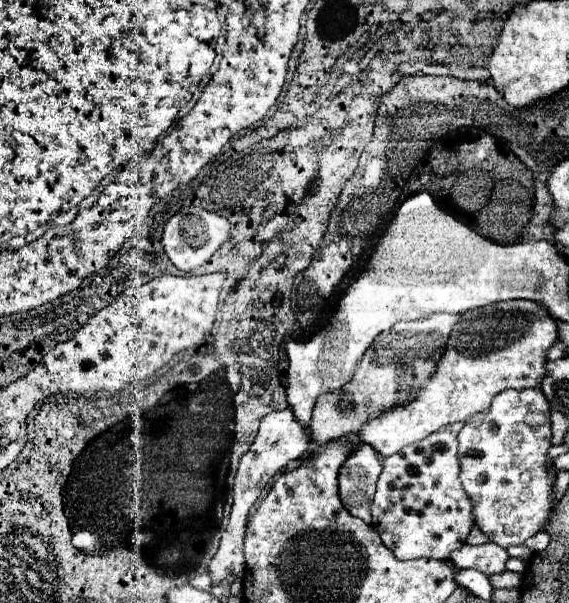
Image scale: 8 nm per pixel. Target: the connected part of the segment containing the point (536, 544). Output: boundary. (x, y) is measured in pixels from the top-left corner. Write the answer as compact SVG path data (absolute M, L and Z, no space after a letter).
M540 531L540 533L536 533L532 539L528 539L528 543L526 543L526 547L530 549L530 551L534 551L534 553L538 553L538 551L542 551L542 549L546 549L548 547L548 543L550 543L550 535L546 533L546 531Z

